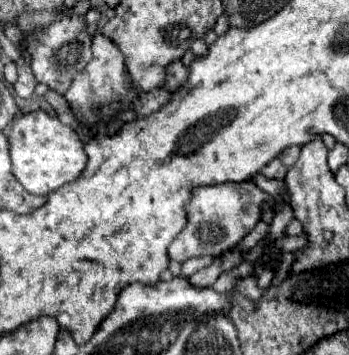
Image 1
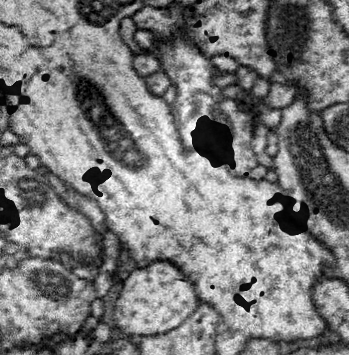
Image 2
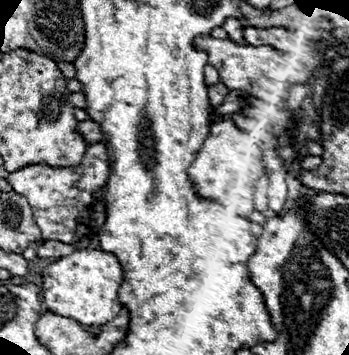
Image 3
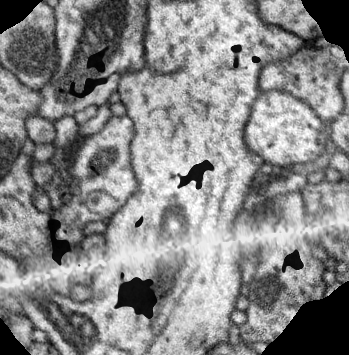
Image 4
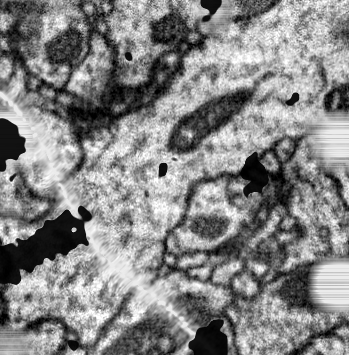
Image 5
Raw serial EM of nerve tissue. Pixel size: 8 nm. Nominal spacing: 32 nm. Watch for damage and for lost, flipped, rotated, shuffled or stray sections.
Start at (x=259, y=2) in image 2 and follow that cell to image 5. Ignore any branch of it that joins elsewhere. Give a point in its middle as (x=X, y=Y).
(x=325, y=225)

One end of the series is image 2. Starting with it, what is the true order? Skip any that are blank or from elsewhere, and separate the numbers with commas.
2, 4, 5, 1, 3

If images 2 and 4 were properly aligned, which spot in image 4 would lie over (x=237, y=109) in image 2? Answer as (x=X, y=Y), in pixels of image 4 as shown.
(x=75, y=162)

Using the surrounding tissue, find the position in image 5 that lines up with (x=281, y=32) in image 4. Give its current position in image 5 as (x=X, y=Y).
(x=2, y=238)

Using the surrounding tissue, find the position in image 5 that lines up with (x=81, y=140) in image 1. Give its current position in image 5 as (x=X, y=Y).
(x=76, y=135)

